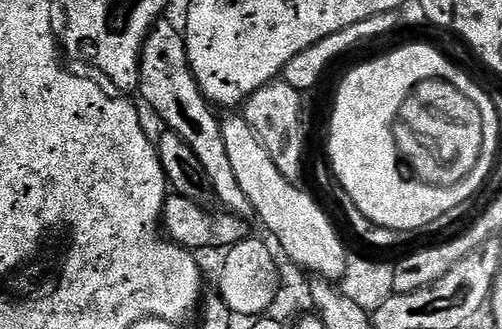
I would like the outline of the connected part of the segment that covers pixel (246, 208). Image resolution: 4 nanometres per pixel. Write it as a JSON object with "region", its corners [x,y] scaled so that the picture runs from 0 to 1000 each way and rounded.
{"region":[[[321,55],[309,70],[295,122],[279,164],[279,258],[275,289],[303,322],[303,337],[329,377],[337,398],[351,398],[378,453],[386,453],[394,489],[402,489],[402,514],[410,514],[410,538],[418,538],[418,562],[426,562],[430,617],[448,644],[480,660],[504,650],[502,614],[490,587],[482,587],[482,562],[474,562],[474,538],[466,538],[466,502],[458,502],[458,477],[450,465],[450,429],[442,429],[440,365],[430,362],[432,340],[424,316],[402,283],[386,222],[378,210],[378,185],[367,134],[367,97],[335,61]]]}

